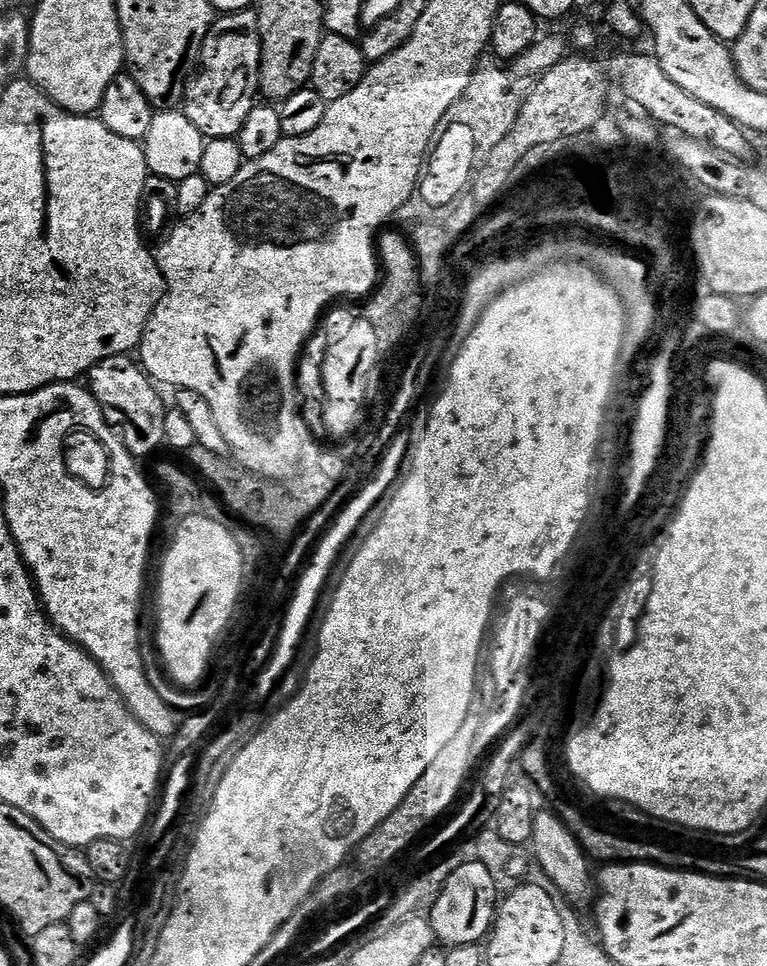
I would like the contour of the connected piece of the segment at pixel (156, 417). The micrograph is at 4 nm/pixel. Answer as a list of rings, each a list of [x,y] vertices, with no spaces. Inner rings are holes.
[[[131,355],[106,358],[92,367],[90,390],[102,406],[108,425],[116,432],[117,438],[137,458],[148,456],[156,447],[164,444],[164,414],[166,405],[159,396],[157,385],[151,376],[138,366]]]

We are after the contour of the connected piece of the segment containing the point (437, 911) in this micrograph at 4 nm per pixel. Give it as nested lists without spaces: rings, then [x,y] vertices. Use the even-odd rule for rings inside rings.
[[[466,860],[447,879],[428,912],[437,941],[445,947],[481,943],[491,931],[498,904],[496,880],[490,870],[477,860]]]

